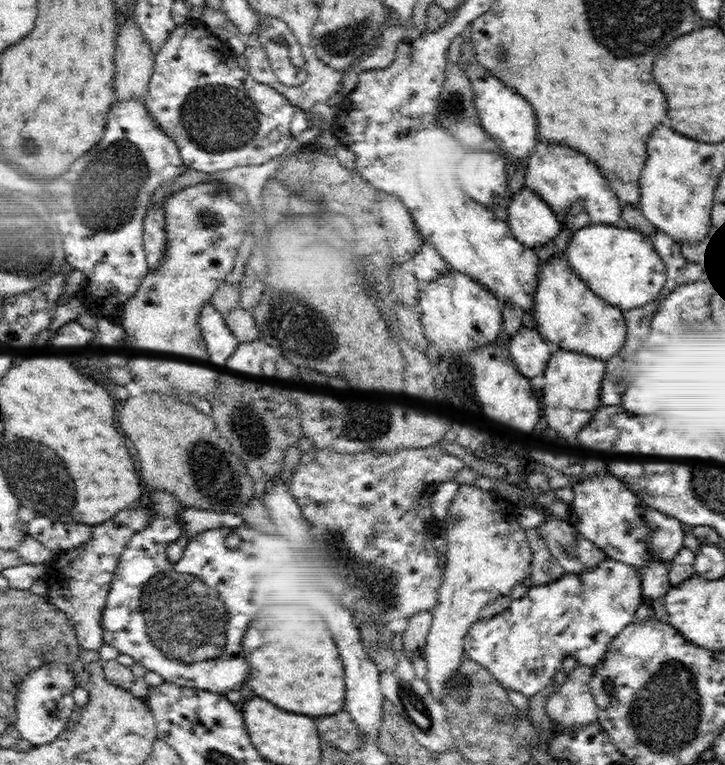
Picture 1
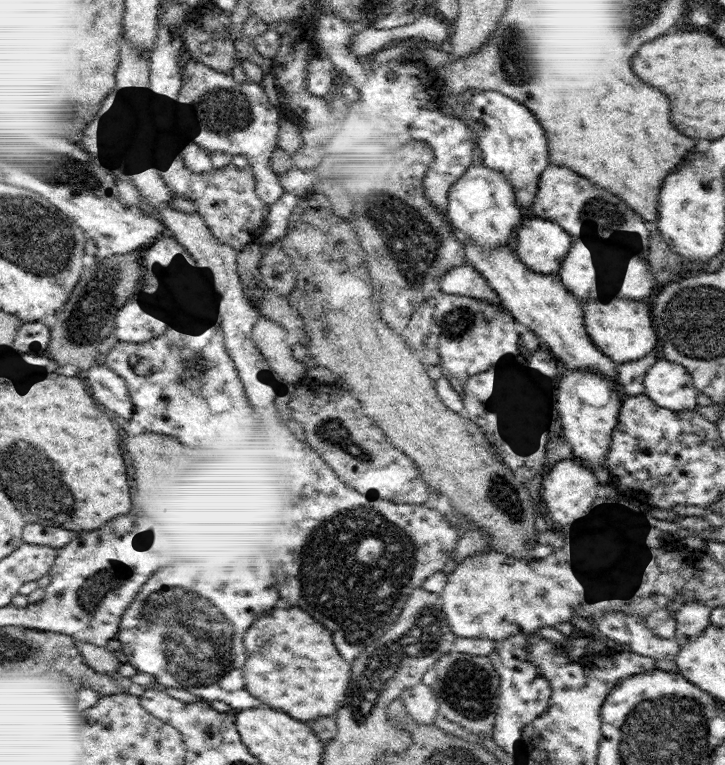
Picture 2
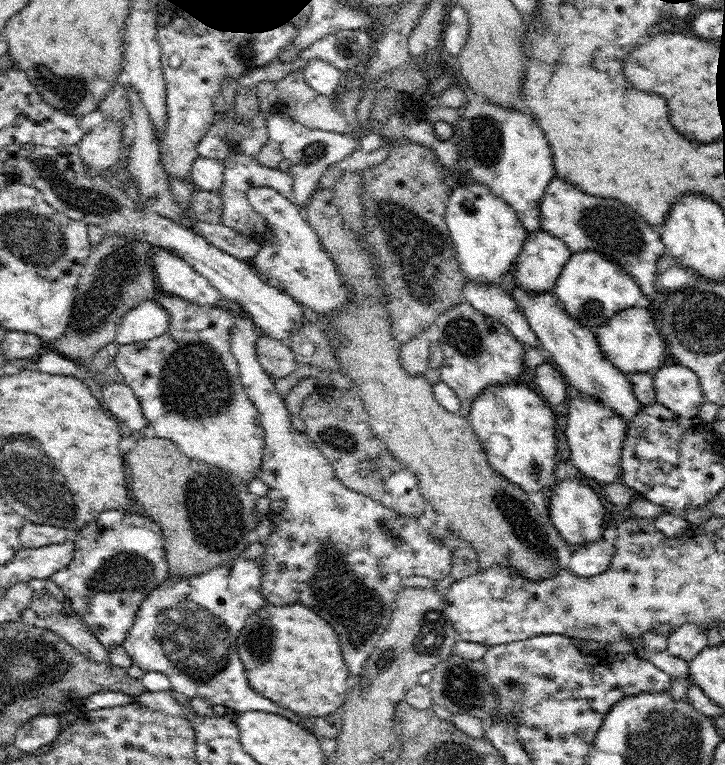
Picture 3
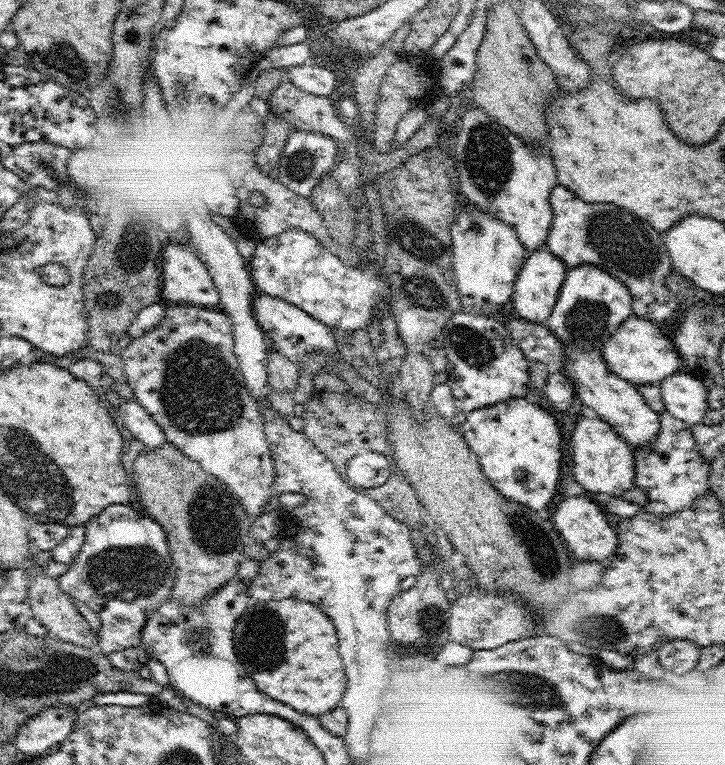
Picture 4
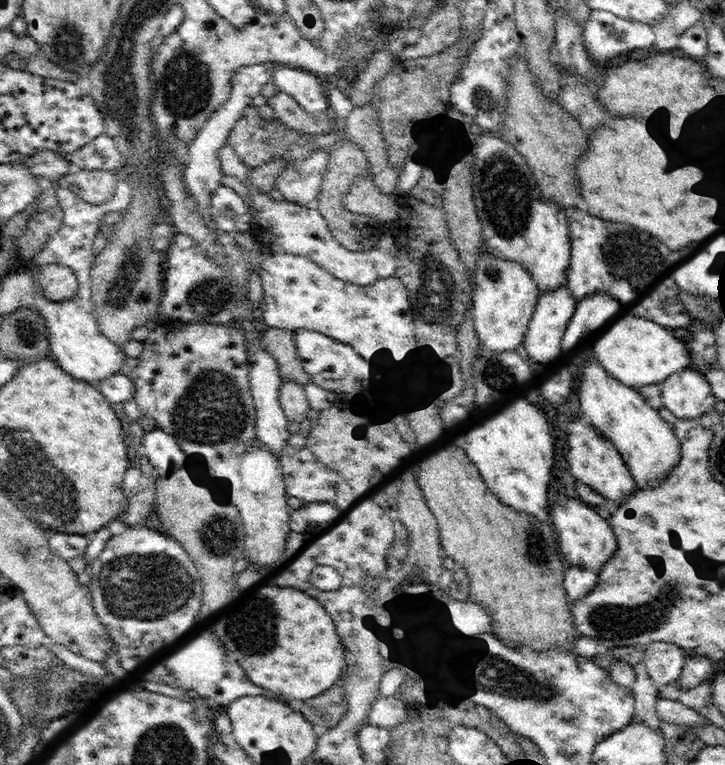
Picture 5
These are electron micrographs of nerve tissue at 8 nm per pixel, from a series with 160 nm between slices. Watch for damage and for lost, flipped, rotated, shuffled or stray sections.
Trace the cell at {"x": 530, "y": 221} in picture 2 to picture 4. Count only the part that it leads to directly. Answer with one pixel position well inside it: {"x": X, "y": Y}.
{"x": 543, "y": 275}

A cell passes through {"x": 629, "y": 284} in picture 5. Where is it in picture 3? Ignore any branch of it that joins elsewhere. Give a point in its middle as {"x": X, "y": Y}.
{"x": 614, "y": 230}

